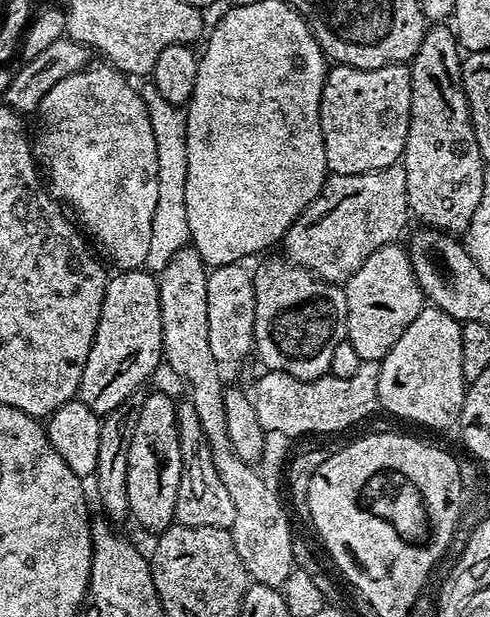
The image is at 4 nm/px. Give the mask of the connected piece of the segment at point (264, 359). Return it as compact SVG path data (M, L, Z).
M286 258L262 260L260 259L260 264L253 268L256 300L254 355L259 355L264 369L284 372L298 380L315 380L319 376L328 375L333 362L333 350L347 335L347 303L343 288L298 268Z

